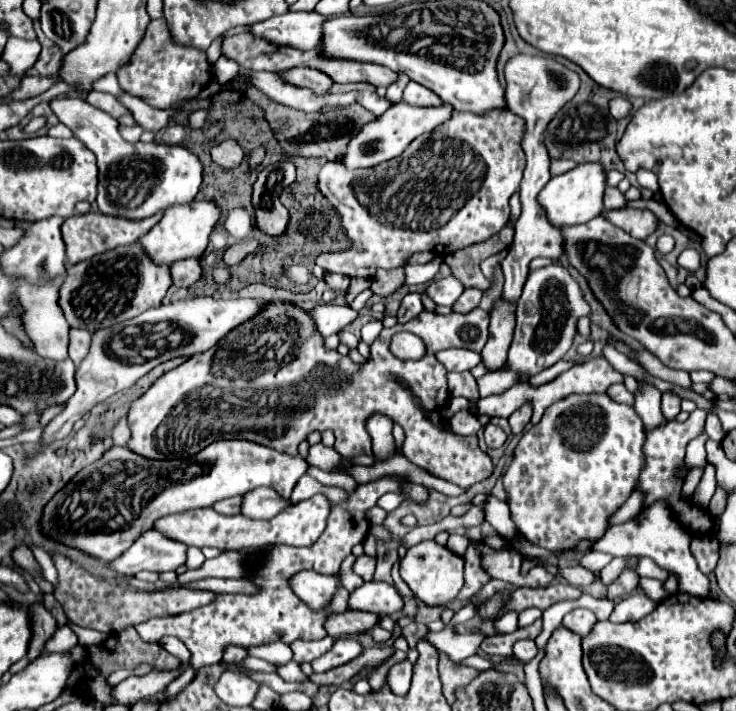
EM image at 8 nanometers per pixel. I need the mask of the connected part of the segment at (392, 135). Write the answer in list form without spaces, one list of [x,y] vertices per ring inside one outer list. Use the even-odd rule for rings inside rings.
[[[404,102],[394,104],[388,112],[384,112],[380,118],[376,118],[370,124],[364,124],[364,128],[350,140],[348,152],[344,154],[344,162],[348,168],[372,168],[376,164],[382,164],[386,160],[392,160],[404,152],[404,148],[418,136],[432,132],[438,124],[444,124],[452,118],[454,108],[450,104],[442,104],[436,108],[416,108],[408,106]]]

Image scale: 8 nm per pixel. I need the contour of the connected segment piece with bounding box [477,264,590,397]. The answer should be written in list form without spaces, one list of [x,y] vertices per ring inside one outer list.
[[[550,264],[530,272],[516,308],[516,328],[514,328],[514,340],[508,352],[506,370],[484,374],[482,378],[477,379],[480,397],[500,394],[510,386],[518,384],[522,376],[532,378],[534,374],[562,360],[562,356],[568,352],[572,338],[576,334],[576,320],[588,314],[590,314],[590,306],[584,302],[576,280],[570,276],[570,272],[564,266]]]

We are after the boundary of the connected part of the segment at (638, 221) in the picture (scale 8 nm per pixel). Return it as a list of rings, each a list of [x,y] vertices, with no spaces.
[[[620,208],[620,210],[602,212],[602,216],[608,218],[612,224],[616,224],[618,228],[632,234],[634,238],[640,238],[640,240],[646,240],[658,228],[658,218],[650,210]]]

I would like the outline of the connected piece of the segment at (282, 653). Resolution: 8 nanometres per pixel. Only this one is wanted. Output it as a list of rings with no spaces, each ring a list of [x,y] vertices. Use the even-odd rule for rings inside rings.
[[[272,642],[272,644],[262,644],[262,646],[248,648],[248,656],[262,658],[270,664],[286,664],[286,662],[292,660],[292,650],[284,642]]]

